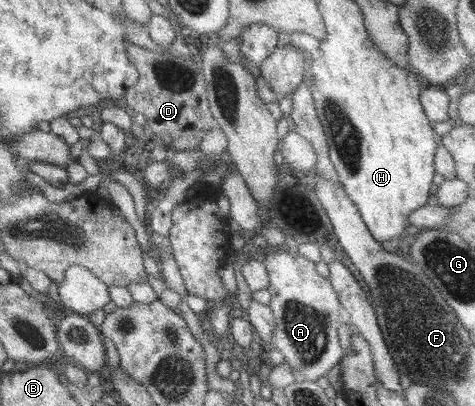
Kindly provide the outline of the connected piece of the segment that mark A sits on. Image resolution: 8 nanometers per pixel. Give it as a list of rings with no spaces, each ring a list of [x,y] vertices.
[[[289,251],[261,257],[268,270],[268,306],[275,322],[268,348],[279,351],[289,367],[299,371],[307,381],[317,382],[341,362],[344,353],[338,335],[345,313],[338,293],[328,278],[315,270],[313,260]]]

